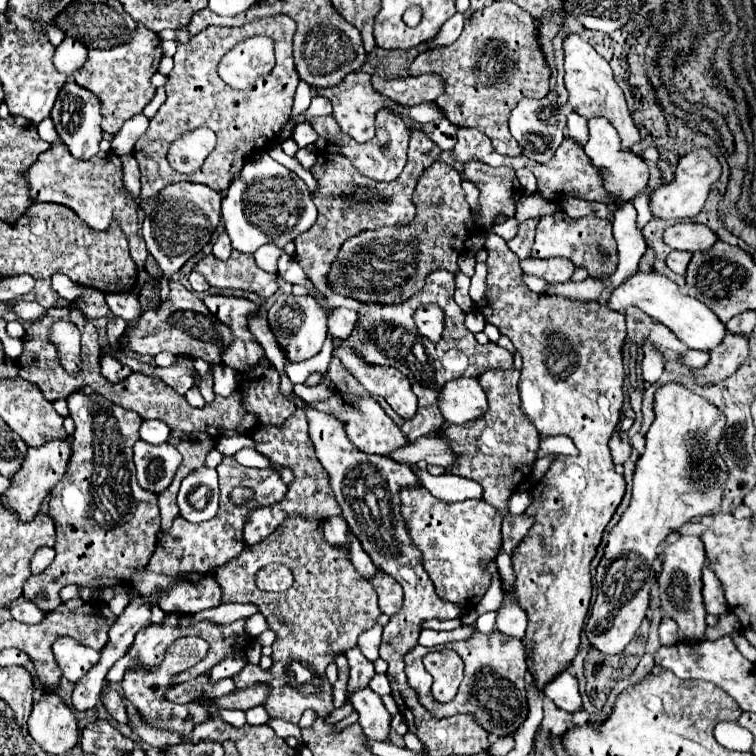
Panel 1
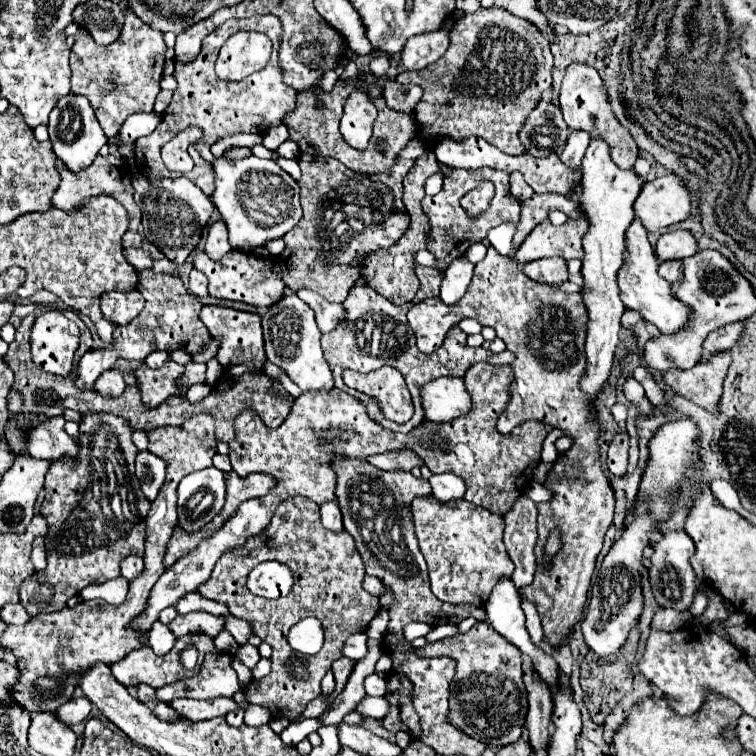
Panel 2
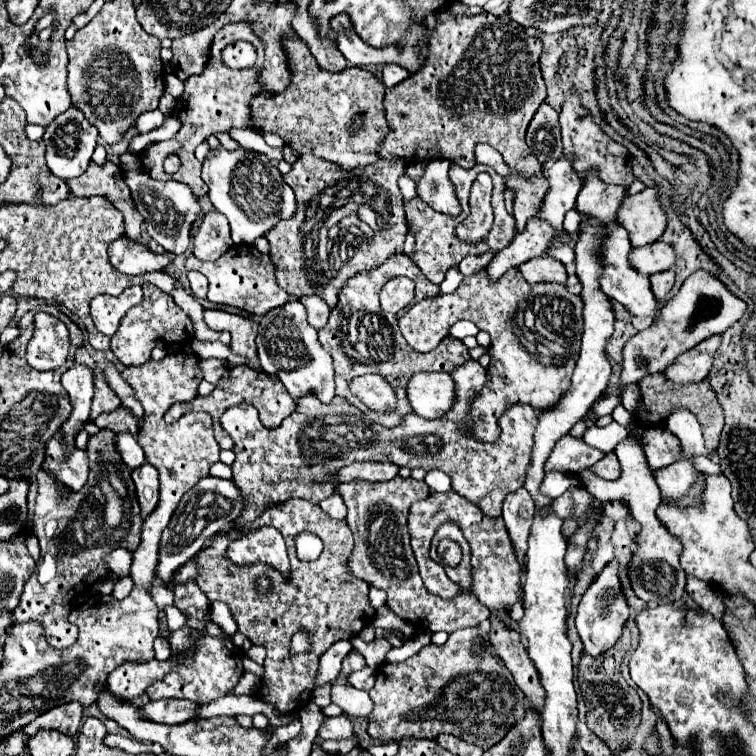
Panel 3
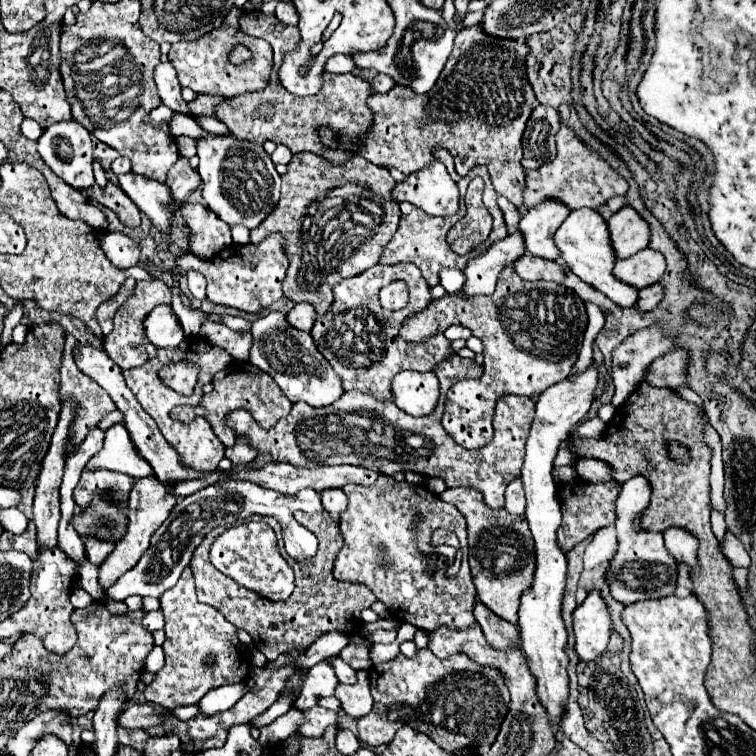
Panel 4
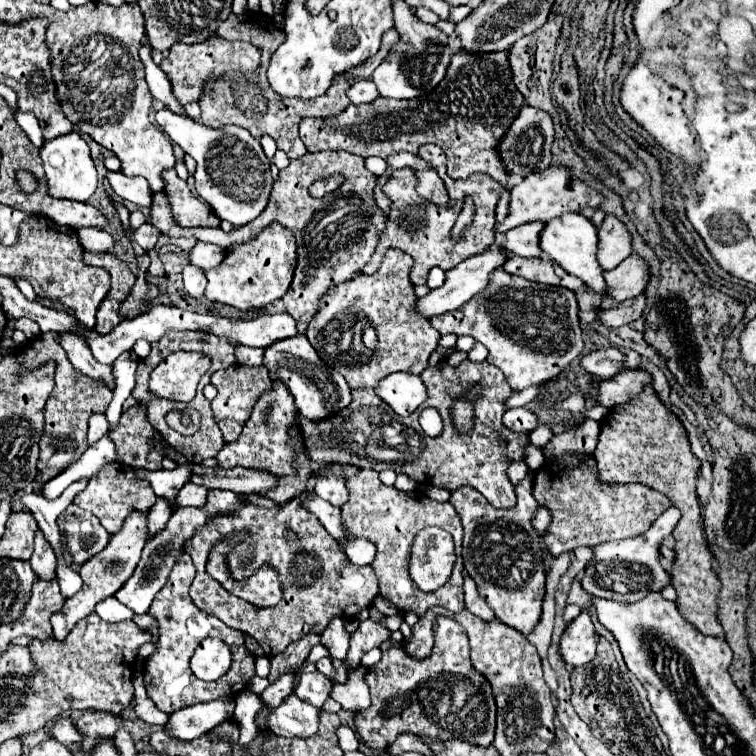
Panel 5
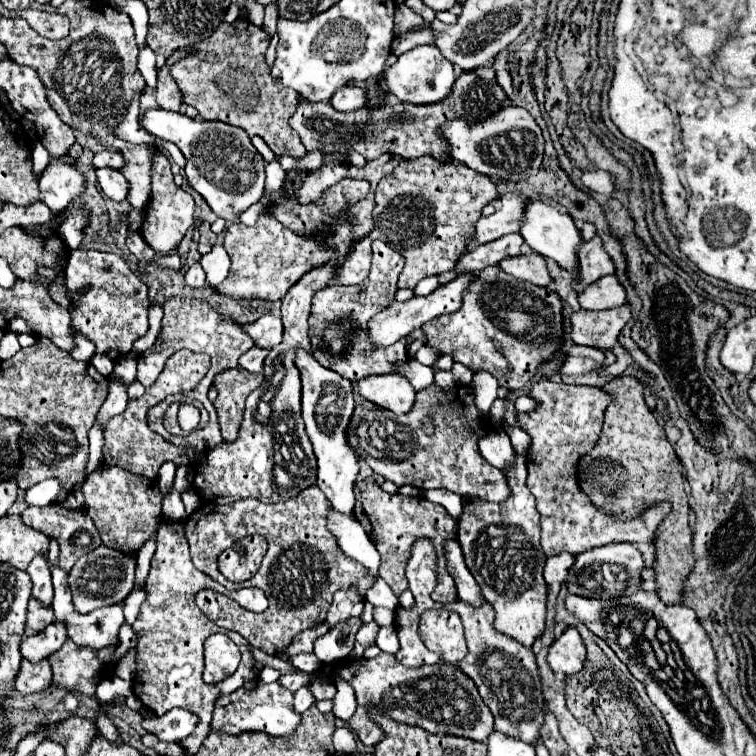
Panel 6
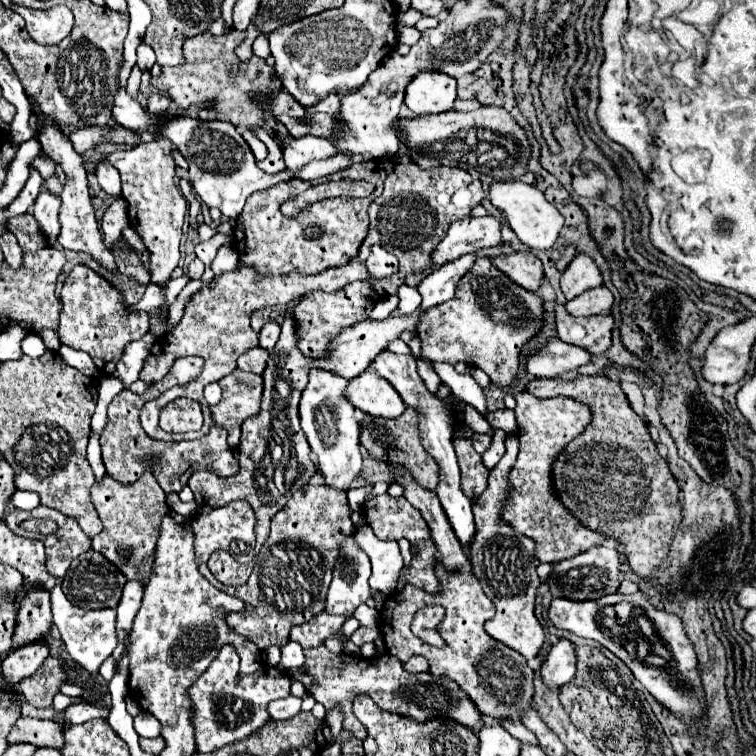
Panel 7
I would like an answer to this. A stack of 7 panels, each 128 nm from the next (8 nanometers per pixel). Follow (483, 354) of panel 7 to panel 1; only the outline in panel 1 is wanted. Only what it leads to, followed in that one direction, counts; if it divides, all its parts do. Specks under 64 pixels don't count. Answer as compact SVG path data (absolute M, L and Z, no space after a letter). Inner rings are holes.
M488 234L486 250L486 294L480 302L476 302L476 308L484 314L486 324L494 324L500 330L500 334L510 338L514 348L522 354L524 364L518 384L520 410L538 428L542 438L566 434L574 440L574 446L578 448L578 456L558 454L544 478L532 490L534 502L526 510L526 514L534 516L536 524L512 556L516 572L514 594L522 610L528 614L526 644L530 644L532 648L532 672L536 678L536 686L544 688L578 654L580 630L584 626L592 596L590 562L594 560L596 550L602 542L604 528L612 520L624 496L626 482L622 474L616 474L608 440L620 420L620 410L624 402L622 348L626 340L626 322L620 312L612 312L610 308L604 308L604 304L600 302L574 302L562 296L530 292L530 288L522 280L524 272L520 268L520 260L510 252L506 240L502 240L500 236ZM422 304L414 312L414 322L418 332L426 336L430 342L438 342L444 330L444 312L436 304Z

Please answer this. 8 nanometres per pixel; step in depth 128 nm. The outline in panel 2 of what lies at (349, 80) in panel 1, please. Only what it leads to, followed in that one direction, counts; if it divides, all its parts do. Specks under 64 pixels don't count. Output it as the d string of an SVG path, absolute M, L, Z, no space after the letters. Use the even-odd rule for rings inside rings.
M352 92L344 106L344 116L340 120L340 132L344 140L358 150L364 150L372 136L372 124L376 120L376 108L372 100L358 92Z

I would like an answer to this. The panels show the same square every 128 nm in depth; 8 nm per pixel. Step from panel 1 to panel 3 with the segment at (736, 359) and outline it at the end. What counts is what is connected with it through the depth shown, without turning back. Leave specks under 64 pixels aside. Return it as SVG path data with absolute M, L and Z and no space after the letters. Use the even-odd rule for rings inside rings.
M658 372L658 374L644 376L644 380L640 380L638 386L640 386L640 396L642 396L642 414L636 416L636 418L640 418L640 422L636 420L638 426L642 426L642 428L654 428L658 424L662 426L666 422L666 418L670 416L670 412L674 412L676 408L686 408L698 418L698 422L702 426L702 434L704 434L704 442L706 442L708 452L716 454L720 432L722 432L722 426L724 426L724 412L722 412L722 406L716 402L716 394L710 388L708 380L702 380L698 384L682 386L682 384L666 380Z

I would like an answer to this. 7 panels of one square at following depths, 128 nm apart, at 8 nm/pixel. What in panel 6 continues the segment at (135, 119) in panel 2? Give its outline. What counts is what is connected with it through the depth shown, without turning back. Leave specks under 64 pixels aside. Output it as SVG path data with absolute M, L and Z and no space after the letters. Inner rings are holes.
M154 108L154 110L146 110L140 116L140 124L154 136L174 142L182 154L186 156L186 174L188 174L188 182L190 186L202 194L202 198L208 202L208 206L212 208L214 214L222 216L228 222L234 222L242 210L246 210L248 206L252 206L254 202L258 202L262 198L264 192L264 160L262 156L256 152L256 148L252 146L248 134L242 128L224 124L224 122L208 122L208 120L200 120L200 118L188 118L186 114L180 112L168 112L162 108ZM208 170L214 170L214 178L212 172L208 174ZM216 170L226 170L222 174L218 174ZM250 170L250 182L246 182L248 172Z

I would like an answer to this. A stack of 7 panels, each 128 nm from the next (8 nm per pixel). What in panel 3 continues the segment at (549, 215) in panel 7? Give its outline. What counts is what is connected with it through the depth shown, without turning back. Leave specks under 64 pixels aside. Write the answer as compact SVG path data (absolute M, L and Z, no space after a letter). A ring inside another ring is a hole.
M568 212L566 218L564 218L564 230L570 234L570 236L578 236L580 234L580 226L582 226L582 220L584 216L580 212ZM622 226L610 230L602 248L600 248L600 258L602 258L602 264L604 264L604 272L600 276L600 288L602 288L604 294L608 294L608 298L620 302L630 314L640 316L640 318L644 318L644 316L658 318L658 302L652 294L650 278L642 276L640 272L636 272L628 264L628 254L630 252L632 252L632 246L630 246L630 240L628 240L628 232Z

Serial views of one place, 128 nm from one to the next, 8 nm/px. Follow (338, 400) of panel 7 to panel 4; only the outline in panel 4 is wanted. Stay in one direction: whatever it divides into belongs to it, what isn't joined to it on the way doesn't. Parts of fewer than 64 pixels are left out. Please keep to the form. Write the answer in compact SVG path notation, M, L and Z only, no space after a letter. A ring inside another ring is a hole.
M270 312L252 322L254 344L250 350L250 362L266 372L288 396L290 402L306 402L312 408L322 408L334 404L342 394L342 380L332 370L328 360L318 352L308 332L292 328L282 312ZM340 488L324 490L324 492L320 492L320 496L322 496L324 508L328 510L328 514L332 518L338 518L340 512L344 512L344 508L346 508L346 496L344 496L344 492Z

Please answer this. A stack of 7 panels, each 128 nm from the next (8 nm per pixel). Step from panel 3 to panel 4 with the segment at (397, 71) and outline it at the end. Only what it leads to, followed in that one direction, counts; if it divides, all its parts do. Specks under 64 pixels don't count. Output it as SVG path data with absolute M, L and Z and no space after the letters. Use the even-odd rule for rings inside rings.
M378 74L378 76L370 82L370 90L372 90L372 94L388 92L392 86L394 86L394 80L388 78L388 76L384 76L384 74Z

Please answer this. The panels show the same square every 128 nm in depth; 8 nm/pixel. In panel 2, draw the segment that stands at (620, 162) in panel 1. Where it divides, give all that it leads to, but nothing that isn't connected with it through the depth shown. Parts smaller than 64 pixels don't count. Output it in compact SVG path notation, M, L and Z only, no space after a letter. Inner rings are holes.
M592 138L584 160L582 160L582 194L578 196L578 206L588 220L588 232L582 238L584 258L582 258L582 300L588 310L586 324L586 370L580 378L580 390L586 400L592 400L602 386L606 384L614 360L614 348L620 338L620 316L624 312L624 304L620 300L620 290L616 284L616 272L624 264L624 232L634 220L634 200L640 194L642 180L634 174L634 170L620 170L610 154L608 144L604 140Z

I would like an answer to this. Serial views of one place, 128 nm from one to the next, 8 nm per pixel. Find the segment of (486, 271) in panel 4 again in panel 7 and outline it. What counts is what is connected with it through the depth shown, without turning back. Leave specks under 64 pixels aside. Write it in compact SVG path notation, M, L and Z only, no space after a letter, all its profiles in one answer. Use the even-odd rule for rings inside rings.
M416 310L410 316L400 316L400 314L392 314L390 318L382 320L382 322L358 322L350 328L344 328L334 340L330 340L328 346L328 356L326 358L312 358L312 368L320 368L320 370L328 370L334 372L346 380L358 376L360 372L364 372L368 368L368 364L376 358L376 354L380 354L382 350L386 350L388 342L398 338L402 330L416 330L416 324L420 320L422 310Z

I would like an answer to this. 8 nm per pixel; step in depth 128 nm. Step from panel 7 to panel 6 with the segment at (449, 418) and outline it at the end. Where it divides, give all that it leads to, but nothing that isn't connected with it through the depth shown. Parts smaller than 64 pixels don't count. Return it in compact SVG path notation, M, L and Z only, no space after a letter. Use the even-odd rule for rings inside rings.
M410 360L408 364L400 364L400 368L396 368L396 374L404 376L416 392L428 388L428 384L434 382L434 370L416 360Z

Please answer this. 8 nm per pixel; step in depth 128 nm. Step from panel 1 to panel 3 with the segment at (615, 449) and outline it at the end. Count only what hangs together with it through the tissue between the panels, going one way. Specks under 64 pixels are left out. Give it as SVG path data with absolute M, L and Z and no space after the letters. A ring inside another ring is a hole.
M614 452L606 454L598 464L594 464L590 468L596 476L604 478L604 480L618 480L620 478L620 464L618 464L618 458Z

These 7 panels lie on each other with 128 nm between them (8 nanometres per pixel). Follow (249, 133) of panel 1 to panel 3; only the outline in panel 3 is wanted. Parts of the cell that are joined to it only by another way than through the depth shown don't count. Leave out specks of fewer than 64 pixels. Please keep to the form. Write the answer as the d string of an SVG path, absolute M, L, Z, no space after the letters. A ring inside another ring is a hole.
M238 22L238 24L228 24L224 26L212 42L212 52L210 52L210 60L206 64L204 74L200 76L190 76L184 86L184 96L178 100L174 116L182 120L182 128L176 134L176 138L168 140L168 142L156 142L156 144L148 144L144 156L142 156L142 166L144 170L154 178L154 180L170 180L174 178L176 182L184 182L192 188L194 196L204 196L208 192L208 186L202 182L200 178L200 170L202 164L196 160L195 149L202 140L206 140L210 134L214 132L228 132L230 128L248 128L250 124L250 106L248 100L254 98L256 94L264 92L262 86L258 84L258 72L260 72L260 62L256 62L254 68L244 68L244 70L232 70L228 66L224 66L222 62L222 50L236 42L236 40L248 40L250 44L254 44L256 54L264 53L264 43L260 42L260 38L252 32L252 26L248 22ZM168 154L178 154L178 158L182 160L182 166L176 174L166 174L162 170L162 162Z

